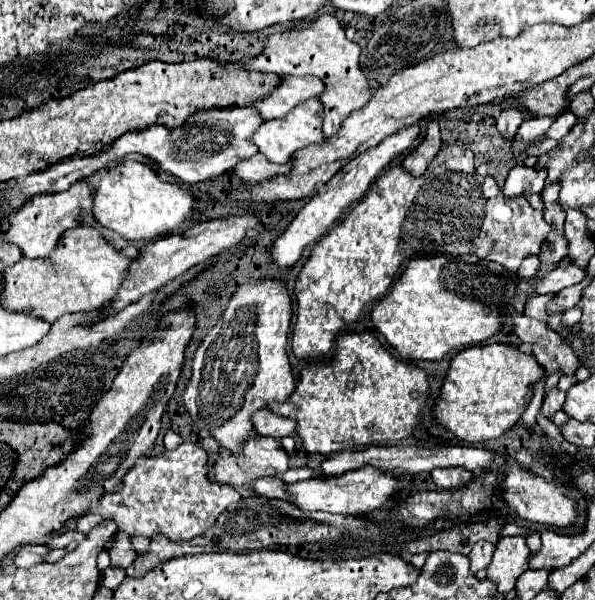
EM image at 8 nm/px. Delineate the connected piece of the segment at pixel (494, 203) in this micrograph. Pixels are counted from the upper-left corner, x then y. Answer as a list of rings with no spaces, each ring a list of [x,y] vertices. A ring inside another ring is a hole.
[[[443,145],[439,155],[435,157],[435,161],[429,165],[427,173],[423,173],[423,177],[411,177],[409,173],[405,173],[403,167],[391,167],[387,169],[383,175],[379,175],[369,191],[365,193],[365,197],[355,203],[351,207],[351,211],[341,219],[339,225],[335,225],[311,251],[311,257],[309,261],[303,265],[303,271],[297,275],[297,283],[295,283],[295,295],[297,295],[297,323],[295,323],[295,329],[293,329],[293,339],[291,339],[291,349],[293,349],[293,355],[297,359],[303,359],[303,361],[319,361],[319,359],[327,359],[329,353],[331,353],[331,347],[335,347],[337,343],[337,337],[339,337],[339,331],[345,331],[354,322],[361,318],[363,309],[367,305],[371,305],[375,299],[383,299],[387,295],[387,291],[391,289],[393,281],[395,281],[395,275],[397,271],[401,269],[403,263],[407,263],[409,259],[417,257],[419,253],[425,257],[425,255],[437,255],[439,251],[443,255],[463,255],[463,253],[473,253],[477,257],[483,257],[483,259],[489,259],[489,261],[497,261],[501,263],[507,271],[517,271],[521,261],[527,257],[527,255],[537,255],[539,253],[539,247],[541,243],[545,241],[545,237],[549,235],[549,223],[545,221],[543,213],[541,211],[535,211],[529,201],[525,197],[515,197],[515,199],[507,199],[499,185],[495,183],[495,179],[491,175],[479,175],[475,171],[475,165],[473,165],[473,151],[463,147],[463,145]]]

